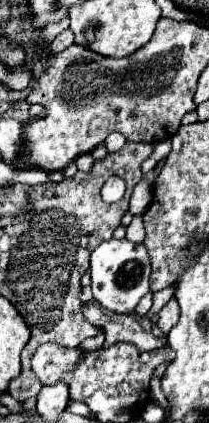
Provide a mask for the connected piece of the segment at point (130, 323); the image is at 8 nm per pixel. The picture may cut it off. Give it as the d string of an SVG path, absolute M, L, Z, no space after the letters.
M86 272L82 276L82 314L86 316L86 320L94 326L100 326L106 332L106 342L104 346L112 346L118 342L130 342L134 346L138 346L138 350L156 350L162 344L166 344L166 336L164 338L156 338L152 332L144 332L140 322L134 320L128 314L112 314L110 310L104 310L104 306L100 306L90 290L90 274Z

